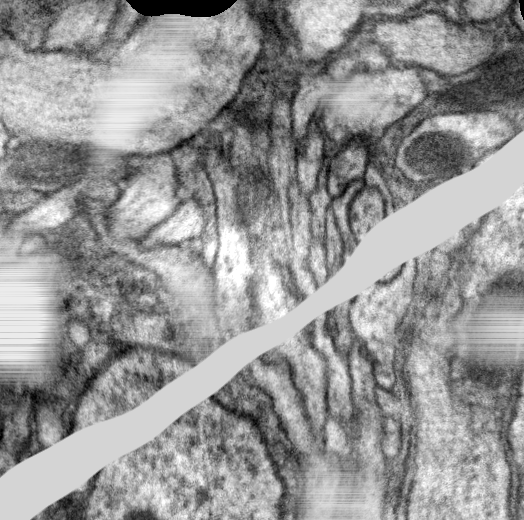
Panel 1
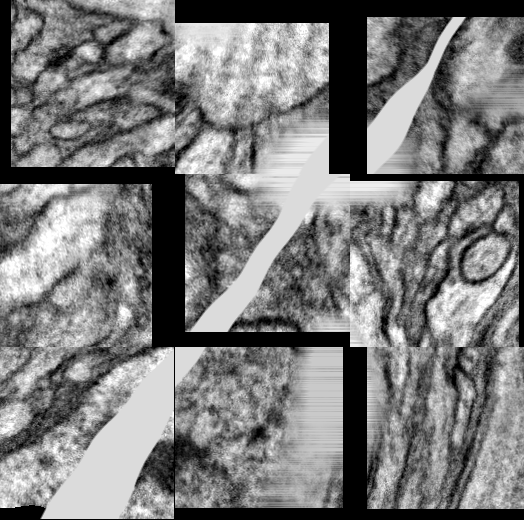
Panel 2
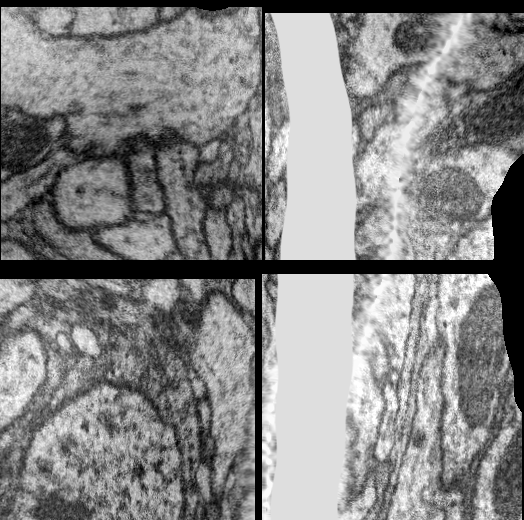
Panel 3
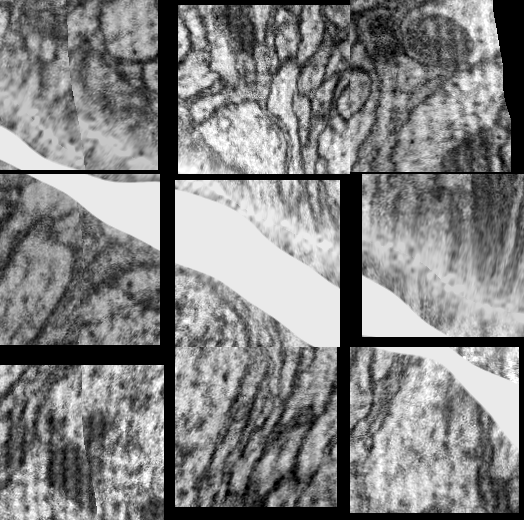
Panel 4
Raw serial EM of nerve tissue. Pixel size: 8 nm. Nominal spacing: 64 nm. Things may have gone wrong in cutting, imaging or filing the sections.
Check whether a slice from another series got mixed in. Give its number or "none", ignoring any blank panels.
none

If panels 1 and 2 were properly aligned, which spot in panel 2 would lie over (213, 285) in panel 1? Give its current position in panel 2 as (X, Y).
(314, 247)

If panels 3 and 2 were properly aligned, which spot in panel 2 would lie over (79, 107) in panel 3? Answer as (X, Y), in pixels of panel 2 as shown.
(212, 65)

